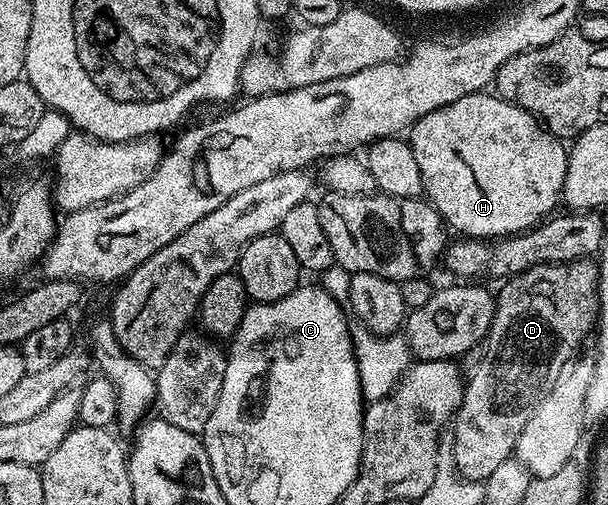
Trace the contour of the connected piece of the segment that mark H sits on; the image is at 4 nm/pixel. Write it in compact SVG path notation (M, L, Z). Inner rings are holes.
M494 93L466 94L461 96L461 100L453 100L453 104L445 104L433 112L429 112L424 118L417 119L415 125L410 127L409 141L413 152L413 160L417 164L417 172L421 172L421 184L423 185L423 194L426 201L434 206L436 212L443 217L444 223L452 231L454 231L453 229L456 230L456 235L480 240L498 240L513 234L522 234L524 230L539 225L554 211L551 209L555 205L560 205L563 185L565 184L565 172L567 171L568 147L525 108L521 108L512 102L506 102L504 98L500 98Z

